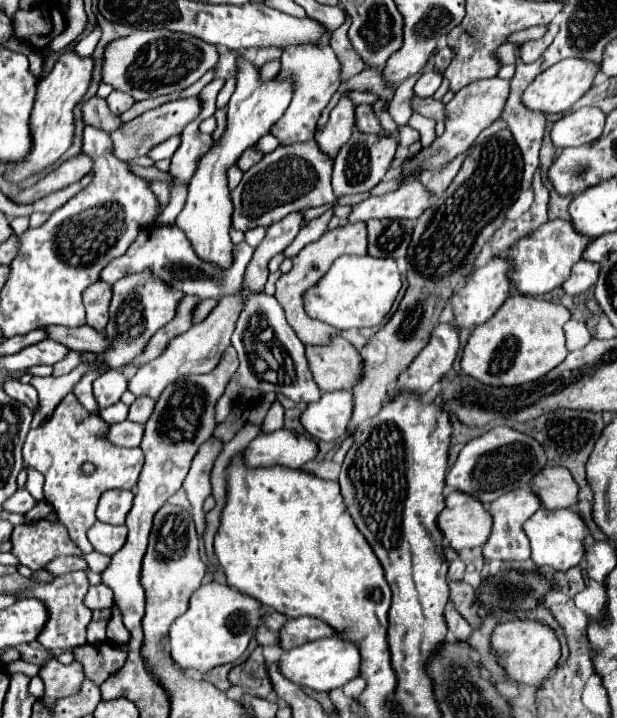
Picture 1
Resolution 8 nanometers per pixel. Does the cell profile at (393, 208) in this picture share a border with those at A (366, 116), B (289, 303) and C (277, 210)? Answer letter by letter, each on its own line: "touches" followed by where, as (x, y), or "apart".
A: apart
B: touches (356, 221)
C: touches (361, 202)

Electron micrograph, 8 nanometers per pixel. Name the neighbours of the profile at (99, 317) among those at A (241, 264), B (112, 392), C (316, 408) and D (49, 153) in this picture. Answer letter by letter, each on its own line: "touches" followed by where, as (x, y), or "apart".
A: touches (105, 282)
B: apart
C: apart
D: apart

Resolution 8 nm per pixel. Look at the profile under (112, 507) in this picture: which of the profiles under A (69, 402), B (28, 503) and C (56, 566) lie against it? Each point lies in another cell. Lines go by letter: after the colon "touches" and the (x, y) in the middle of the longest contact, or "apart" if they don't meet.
A: touches (104, 492)
B: apart
C: apart

